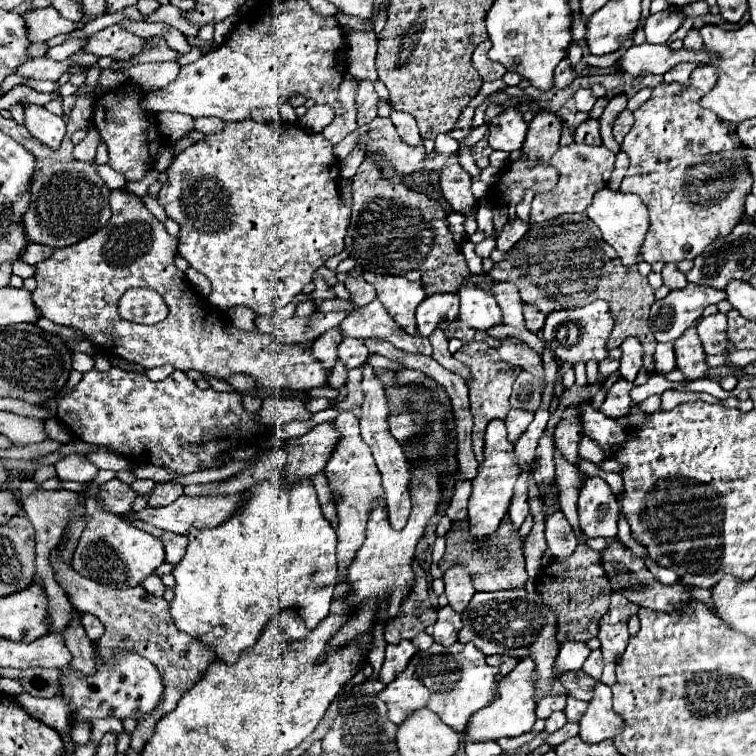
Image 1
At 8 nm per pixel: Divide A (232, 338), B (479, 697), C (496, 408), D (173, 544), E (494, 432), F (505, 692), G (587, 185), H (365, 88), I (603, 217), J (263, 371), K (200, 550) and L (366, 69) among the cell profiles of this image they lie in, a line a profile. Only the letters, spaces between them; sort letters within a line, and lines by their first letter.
A J
B
C
D
E
F
G
H
I
K
L

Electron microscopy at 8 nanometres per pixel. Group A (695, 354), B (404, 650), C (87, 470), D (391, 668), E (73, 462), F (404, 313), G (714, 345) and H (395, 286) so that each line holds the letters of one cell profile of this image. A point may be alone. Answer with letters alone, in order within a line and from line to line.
A
B D
C E
F H
G

